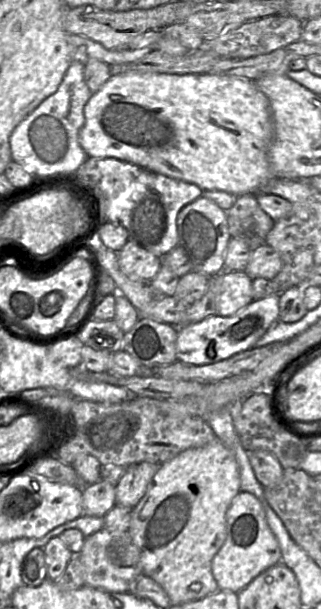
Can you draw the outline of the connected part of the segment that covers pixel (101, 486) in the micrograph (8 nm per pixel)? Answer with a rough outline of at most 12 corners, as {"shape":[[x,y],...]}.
{"shape":[[101,479],[82,490],[84,515],[104,517],[116,484]]}

